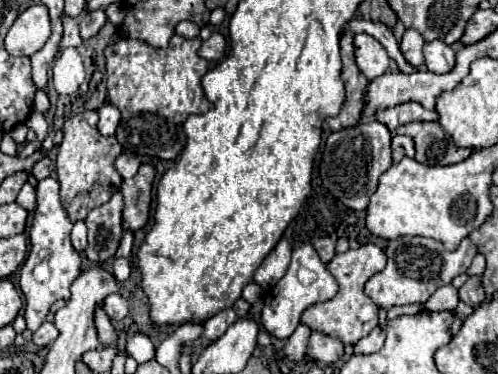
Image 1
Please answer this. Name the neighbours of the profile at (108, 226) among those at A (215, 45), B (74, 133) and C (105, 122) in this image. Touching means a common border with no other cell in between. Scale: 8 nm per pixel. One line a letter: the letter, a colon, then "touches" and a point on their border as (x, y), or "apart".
A: apart
B: touches (100, 204)
C: apart

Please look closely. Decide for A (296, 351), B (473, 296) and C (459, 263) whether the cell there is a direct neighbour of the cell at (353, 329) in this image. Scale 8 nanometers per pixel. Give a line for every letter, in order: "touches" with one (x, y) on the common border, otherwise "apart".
A: touches (307, 325)
B: apart
C: touches (373, 276)

